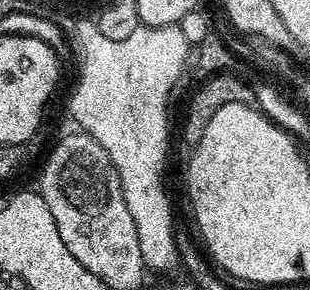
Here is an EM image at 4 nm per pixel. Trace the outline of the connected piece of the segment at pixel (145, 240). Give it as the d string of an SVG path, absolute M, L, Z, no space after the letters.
M140 24L137 32L133 36L125 36L125 40L109 40L109 36L101 36L98 25L78 26L73 30L74 37L79 38L79 46L83 49L83 67L79 70L79 83L75 86L75 91L71 94L71 114L75 117L75 122L80 131L86 132L109 152L113 164L117 168L117 176L121 180L121 188L125 196L125 204L129 204L129 212L137 224L137 244L141 244L141 256L143 265L148 271L151 270L171 270L180 261L181 254L175 250L175 222L171 219L171 202L167 199L167 190L163 187L163 165L167 162L167 101L171 98L171 89L175 86L175 81L179 77L184 77L185 67L189 57L189 47L185 40L185 32L176 24L173 26L145 26Z

